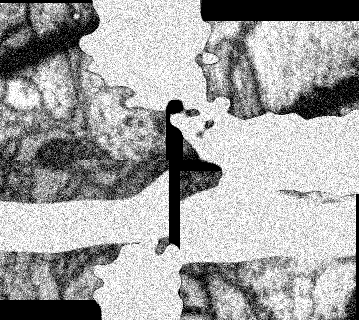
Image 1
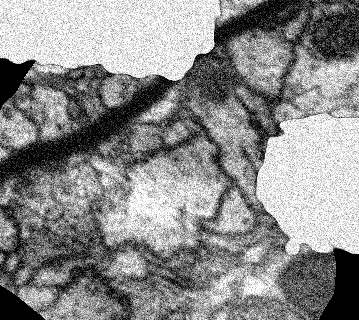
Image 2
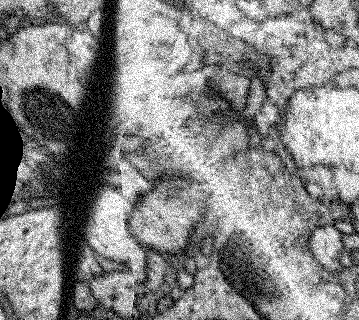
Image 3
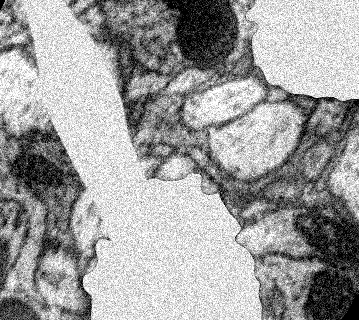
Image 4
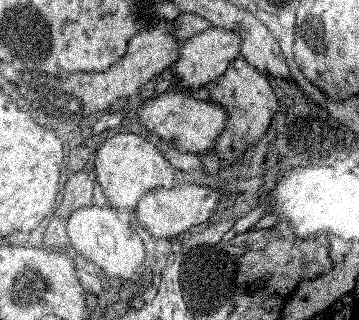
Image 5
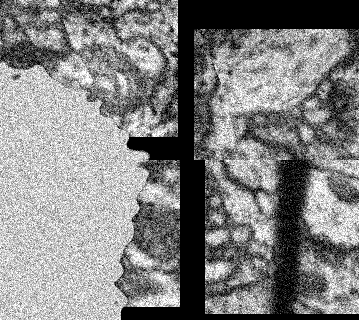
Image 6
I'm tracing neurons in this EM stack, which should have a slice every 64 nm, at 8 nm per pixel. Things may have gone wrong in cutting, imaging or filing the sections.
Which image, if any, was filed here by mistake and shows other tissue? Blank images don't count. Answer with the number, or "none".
6

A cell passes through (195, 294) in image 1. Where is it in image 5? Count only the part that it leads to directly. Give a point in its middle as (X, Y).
(247, 95)

